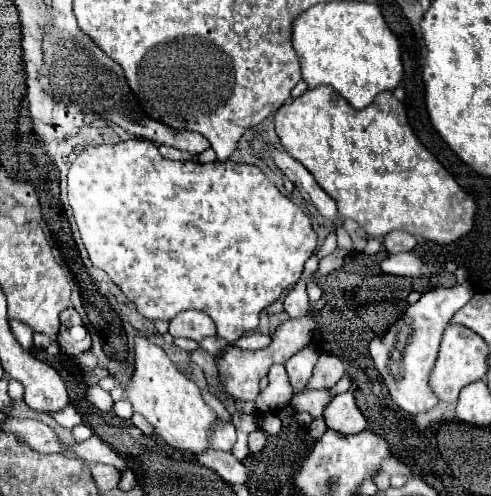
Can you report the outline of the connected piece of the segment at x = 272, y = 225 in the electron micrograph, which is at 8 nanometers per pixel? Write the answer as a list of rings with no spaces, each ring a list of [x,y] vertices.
[[[129,139],[129,141],[117,143],[117,145],[97,145],[97,147],[85,149],[71,165],[67,183],[69,183],[67,185],[69,205],[73,209],[73,217],[77,221],[77,227],[79,227],[79,233],[81,233],[81,239],[85,243],[91,263],[95,267],[103,269],[111,277],[111,281],[125,293],[125,297],[135,303],[137,311],[151,321],[157,321],[157,319],[169,321],[177,313],[187,311],[187,309],[203,311],[215,321],[219,337],[223,337],[227,343],[235,343],[239,337],[243,337],[245,333],[253,331],[259,325],[259,313],[267,305],[277,301],[285,289],[289,289],[297,283],[305,261],[317,249],[317,233],[313,231],[309,217],[291,199],[281,195],[281,191],[255,165],[239,165],[233,161],[225,161],[225,163],[219,163],[219,161],[215,161],[215,163],[169,161],[169,159],[161,157],[155,143],[151,143],[147,139]]]

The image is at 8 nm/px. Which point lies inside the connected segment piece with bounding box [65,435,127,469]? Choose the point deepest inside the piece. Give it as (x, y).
(93, 450)

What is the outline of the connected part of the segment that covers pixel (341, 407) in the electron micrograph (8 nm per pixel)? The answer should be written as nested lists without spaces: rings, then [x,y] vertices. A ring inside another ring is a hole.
[[[339,393],[331,397],[331,401],[323,411],[323,419],[329,429],[339,431],[343,435],[353,435],[367,427],[363,413],[355,405],[353,393]]]

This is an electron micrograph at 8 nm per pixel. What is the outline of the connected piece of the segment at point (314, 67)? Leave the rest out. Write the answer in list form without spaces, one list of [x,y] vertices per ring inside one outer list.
[[[333,1],[333,3],[313,5],[293,25],[293,47],[297,49],[297,55],[299,55],[303,81],[309,87],[317,87],[317,85],[333,87],[355,109],[367,107],[375,99],[375,95],[381,91],[393,91],[403,77],[399,41],[393,35],[393,31],[387,27],[379,7],[371,3]]]

